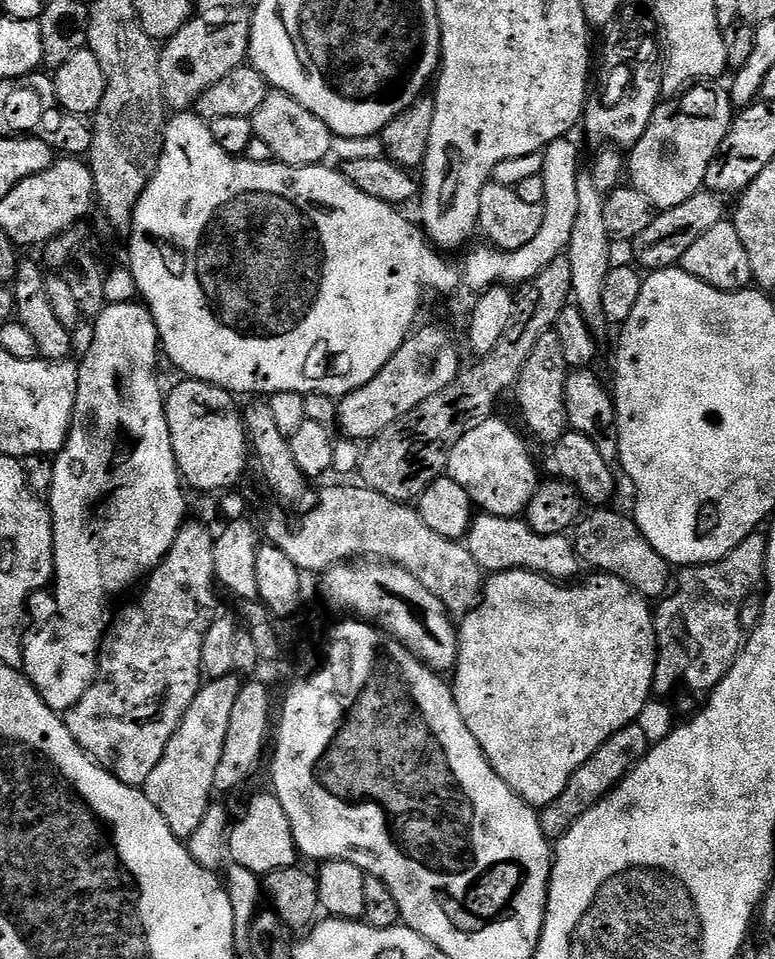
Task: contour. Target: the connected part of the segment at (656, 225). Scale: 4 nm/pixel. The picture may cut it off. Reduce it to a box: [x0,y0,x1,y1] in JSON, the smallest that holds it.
[630,190,726,270]

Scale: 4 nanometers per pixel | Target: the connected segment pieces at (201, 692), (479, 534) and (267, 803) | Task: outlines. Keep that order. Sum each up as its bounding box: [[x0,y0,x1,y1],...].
[[142,674,241,842],[466,515,582,582],[227,792,298,878]]

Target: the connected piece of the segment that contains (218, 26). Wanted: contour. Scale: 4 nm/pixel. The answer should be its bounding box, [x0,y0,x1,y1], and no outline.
[158,8,252,110]

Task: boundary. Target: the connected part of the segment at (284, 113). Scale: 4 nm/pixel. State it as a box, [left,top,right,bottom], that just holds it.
[250,91,333,168]

